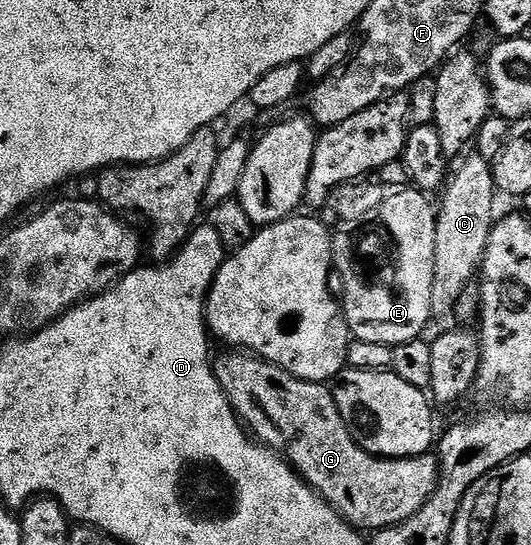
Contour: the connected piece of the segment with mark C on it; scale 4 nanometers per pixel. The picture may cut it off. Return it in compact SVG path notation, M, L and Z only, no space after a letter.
M477 153L470 154L461 160L463 163L459 165L458 172L455 175L453 172L449 176L448 186L441 196L442 205L439 204L436 215L432 303L434 315L438 317L449 312L451 314L457 308L462 292L470 285L470 279L473 275L475 278L481 266L487 239L496 222L494 203L498 195L494 185L494 168L491 160Z

